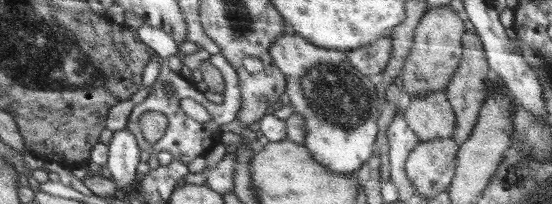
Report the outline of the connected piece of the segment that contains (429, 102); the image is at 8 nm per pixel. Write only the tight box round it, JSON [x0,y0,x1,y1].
[402,91,456,142]

